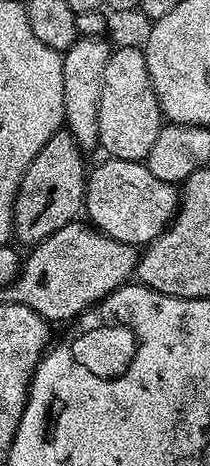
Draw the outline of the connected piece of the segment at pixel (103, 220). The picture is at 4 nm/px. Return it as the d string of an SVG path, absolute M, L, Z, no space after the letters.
M104 159L104 162L96 170L89 172L86 177L84 191L83 212L88 213L87 220L93 229L99 229L110 239L118 239L122 243L133 247L143 247L158 239L165 227L176 216L176 206L180 203L180 195L177 186L150 175L150 171L139 161L127 161L126 159Z

